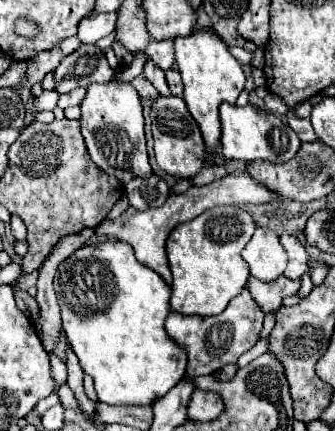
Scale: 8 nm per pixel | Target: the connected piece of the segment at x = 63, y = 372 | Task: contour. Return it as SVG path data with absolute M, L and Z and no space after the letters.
M55 356L55 366L51 366L51 372L53 372L53 380L55 380L55 390L59 390L67 382L67 366L65 366L65 362L61 362Z

